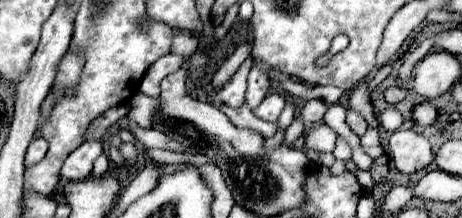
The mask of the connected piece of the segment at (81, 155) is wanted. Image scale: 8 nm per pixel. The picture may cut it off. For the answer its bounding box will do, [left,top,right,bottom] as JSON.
[61,140,103,182]

